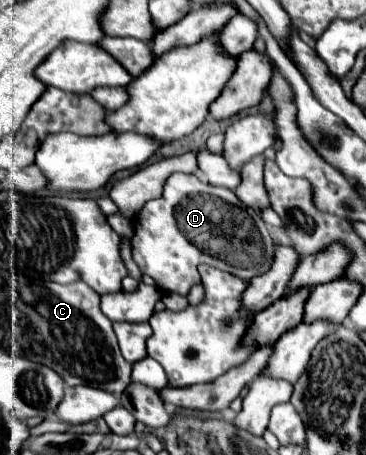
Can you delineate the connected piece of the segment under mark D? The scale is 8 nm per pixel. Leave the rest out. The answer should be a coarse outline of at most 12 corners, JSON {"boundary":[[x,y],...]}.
{"boundary":[[173,173],[133,259],[187,295],[201,263],[249,281],[275,255],[233,191]]}

